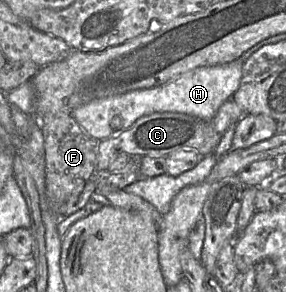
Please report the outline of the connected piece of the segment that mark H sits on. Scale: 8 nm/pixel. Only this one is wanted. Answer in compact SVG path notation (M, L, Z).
M236 59L222 65L199 67L161 86L133 90L124 94L93 100L74 109L71 116L77 121L86 134L98 141L115 136L129 129L140 117L156 112L179 112L197 117L204 121L211 121L220 106L226 100L232 98L233 94L239 88L242 78L243 63L244 62L240 59Z

